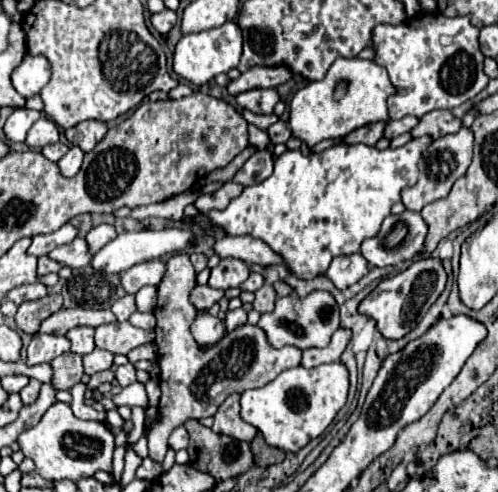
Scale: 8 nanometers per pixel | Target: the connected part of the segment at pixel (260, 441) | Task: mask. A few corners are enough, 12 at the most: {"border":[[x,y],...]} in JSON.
{"border":[[260,433],[250,447],[258,467],[284,461],[284,451],[266,445]]}

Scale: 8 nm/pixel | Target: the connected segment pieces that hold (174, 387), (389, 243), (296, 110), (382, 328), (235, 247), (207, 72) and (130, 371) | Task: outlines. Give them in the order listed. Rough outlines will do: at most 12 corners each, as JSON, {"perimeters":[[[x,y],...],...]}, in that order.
{"perimeters":[[[186,253],[158,283],[162,397],[150,459],[188,419],[212,417],[230,393],[300,365],[256,325],[198,347]],[[420,213],[388,215],[362,241],[370,267],[398,265],[422,253],[428,227]],[[340,57],[292,97],[292,137],[314,147],[344,133],[346,101],[388,121],[402,91],[386,69]],[[440,259],[384,279],[358,305],[384,339],[406,337],[446,285]],[[250,235],[218,237],[214,253],[258,263],[278,261],[278,255]],[[234,21],[184,35],[172,69],[204,85],[238,67],[242,31]],[[132,363],[118,367],[114,375],[122,387],[136,383]]]}

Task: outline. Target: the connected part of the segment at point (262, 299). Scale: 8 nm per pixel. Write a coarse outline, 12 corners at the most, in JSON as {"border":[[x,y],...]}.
{"border":[[272,285],[256,291],[252,307],[258,313],[274,309],[276,291]]}

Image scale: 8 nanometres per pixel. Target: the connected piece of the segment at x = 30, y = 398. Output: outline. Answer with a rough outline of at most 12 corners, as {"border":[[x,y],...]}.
{"border":[[40,381],[30,383],[20,391],[22,403],[30,405],[38,399]]}

